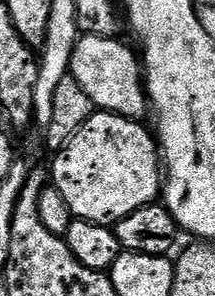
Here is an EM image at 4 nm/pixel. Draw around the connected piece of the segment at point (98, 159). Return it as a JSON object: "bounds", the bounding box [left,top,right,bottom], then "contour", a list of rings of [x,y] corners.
{"bounds":[52,111,164,226],"contour":[[[95,111],[88,123],[84,123],[84,127],[72,135],[64,148],[57,150],[54,173],[52,169],[52,185],[60,191],[60,195],[64,195],[64,203],[68,203],[71,214],[77,220],[113,226],[132,215],[132,211],[153,205],[159,200],[164,185],[164,173],[160,168],[160,146],[155,134],[151,130],[149,133],[142,124],[141,120],[133,117]]]}

